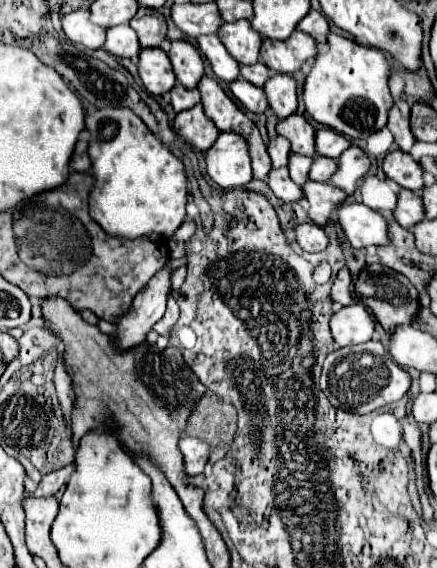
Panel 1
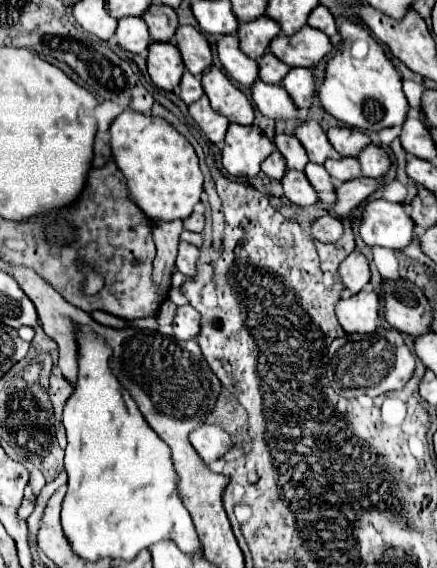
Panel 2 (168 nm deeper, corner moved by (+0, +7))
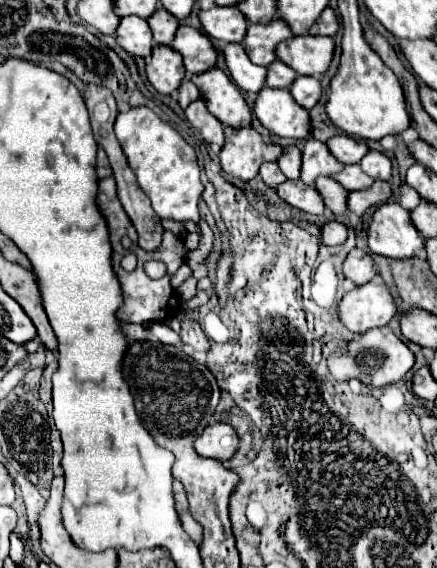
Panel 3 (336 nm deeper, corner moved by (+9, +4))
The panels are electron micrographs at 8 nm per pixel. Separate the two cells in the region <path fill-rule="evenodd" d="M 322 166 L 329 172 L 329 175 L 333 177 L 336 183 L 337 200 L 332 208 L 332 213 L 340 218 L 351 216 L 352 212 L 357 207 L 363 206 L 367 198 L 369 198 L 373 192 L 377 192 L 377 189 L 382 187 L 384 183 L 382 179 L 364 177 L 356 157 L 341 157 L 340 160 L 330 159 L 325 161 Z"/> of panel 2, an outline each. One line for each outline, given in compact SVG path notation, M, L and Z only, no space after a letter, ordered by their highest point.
M341 157L340 160L330 159L325 161L322 166L333 177L335 183L364 177L356 157Z
M358 178L347 182L336 183L337 200L332 208L332 213L338 217L348 217L352 212L366 203L373 192L382 187L384 180L375 178Z

